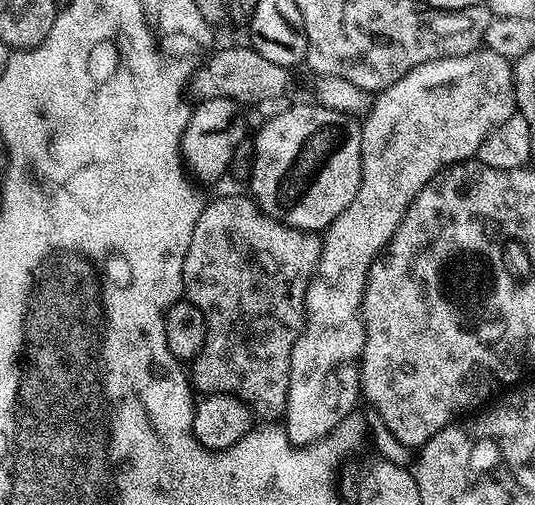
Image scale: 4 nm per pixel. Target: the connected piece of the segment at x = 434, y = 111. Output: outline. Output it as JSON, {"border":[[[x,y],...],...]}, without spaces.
{"border":[[[477,49],[471,51],[468,55],[459,55],[449,59],[435,59],[429,63],[418,65],[414,69],[410,69],[410,73],[406,73],[406,77],[394,81],[394,85],[390,85],[386,90],[379,92],[371,100],[368,114],[363,116],[362,119],[362,165],[360,166],[358,193],[354,197],[354,201],[350,201],[347,209],[329,225],[327,231],[323,232],[324,248],[320,254],[320,263],[316,267],[316,274],[313,275],[310,281],[308,292],[306,293],[306,301],[304,302],[304,329],[300,339],[290,353],[288,404],[284,410],[282,427],[283,430],[287,431],[288,440],[292,442],[294,447],[311,447],[319,439],[326,438],[347,415],[351,415],[357,410],[356,398],[359,400],[362,395],[359,361],[360,354],[364,351],[364,317],[362,308],[364,306],[364,290],[368,284],[368,270],[384,254],[388,242],[394,237],[394,233],[406,213],[406,209],[412,204],[414,197],[418,197],[418,193],[431,179],[440,174],[445,167],[471,160],[475,156],[476,150],[482,145],[482,141],[486,141],[488,134],[498,125],[502,125],[502,121],[506,121],[506,117],[513,115],[516,110],[516,84],[514,82],[513,64],[509,60],[503,59],[498,53],[487,49]]]}

